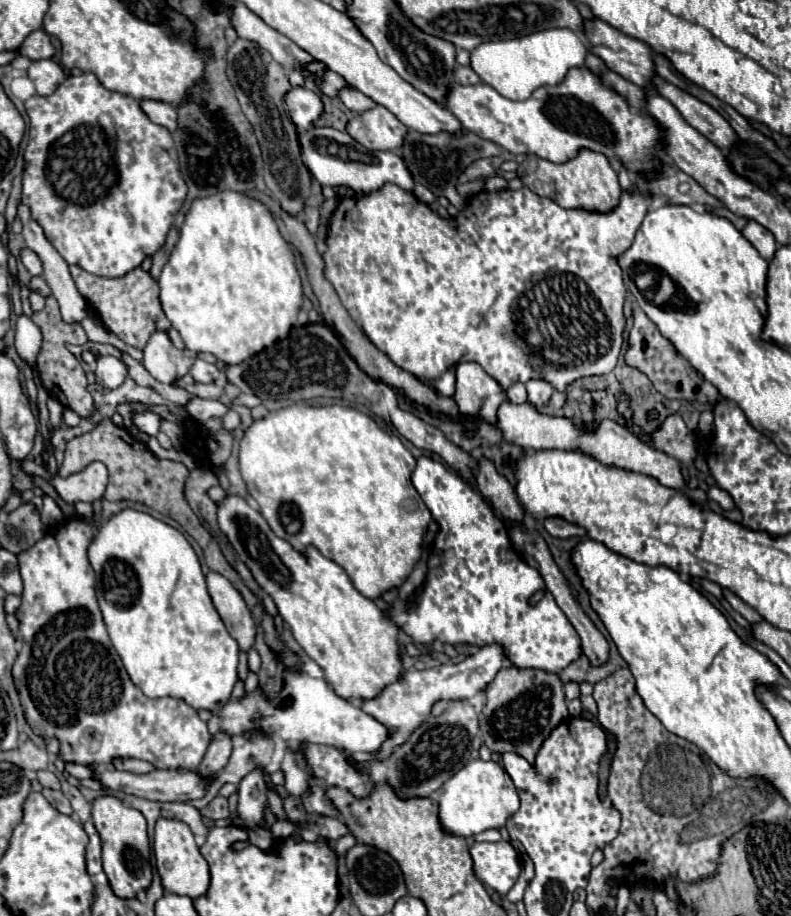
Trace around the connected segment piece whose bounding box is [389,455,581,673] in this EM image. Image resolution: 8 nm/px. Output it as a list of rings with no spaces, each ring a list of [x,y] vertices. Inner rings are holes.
[[[427,455],[417,459],[417,469],[413,473],[413,485],[425,505],[429,507],[433,519],[439,523],[441,531],[435,539],[433,553],[429,557],[429,573],[423,591],[413,597],[417,609],[407,613],[407,601],[395,599],[391,619],[413,637],[415,643],[431,643],[433,639],[441,639],[443,643],[471,643],[471,645],[491,645],[501,643],[505,647],[505,655],[517,667],[535,667],[551,673],[563,671],[571,661],[581,655],[581,639],[573,625],[567,621],[565,613],[555,603],[553,595],[545,589],[543,577],[539,571],[523,563],[513,551],[509,533],[495,515],[491,515],[489,505],[483,501],[479,493],[473,491],[469,483],[465,483],[459,475],[449,471],[441,461],[435,461]],[[543,591],[541,603],[531,607],[527,599],[535,593]]]

